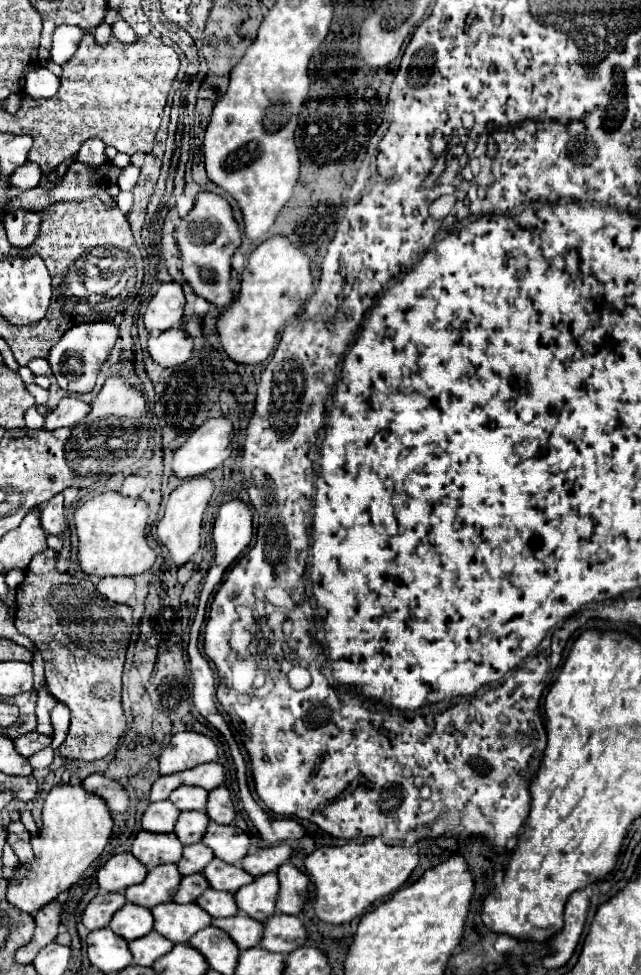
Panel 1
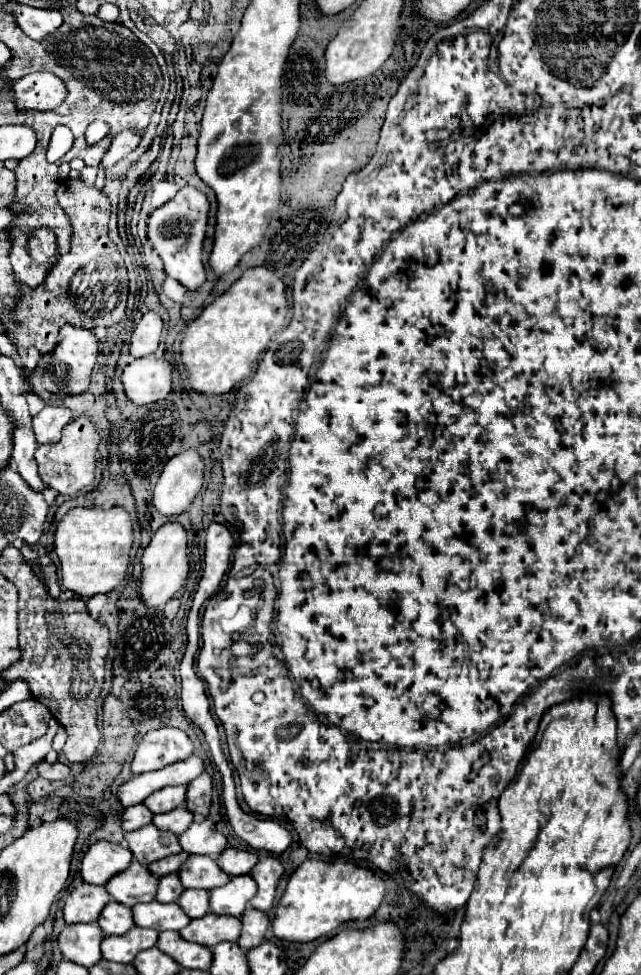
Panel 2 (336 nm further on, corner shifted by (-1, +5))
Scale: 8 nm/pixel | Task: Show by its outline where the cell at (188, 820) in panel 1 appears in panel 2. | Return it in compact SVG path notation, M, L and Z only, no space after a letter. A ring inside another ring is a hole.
M179 807L179 809L173 809L169 813L161 813L161 815L153 815L153 825L159 827L159 829L167 829L175 835L181 835L187 831L187 827L193 823L193 813L187 811L185 807Z

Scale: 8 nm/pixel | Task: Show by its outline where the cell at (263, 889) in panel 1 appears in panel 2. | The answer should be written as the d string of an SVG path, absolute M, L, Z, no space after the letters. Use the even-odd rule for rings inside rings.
M249 873L241 877L231 877L227 885L211 891L211 911L217 915L241 917L255 895L257 883Z

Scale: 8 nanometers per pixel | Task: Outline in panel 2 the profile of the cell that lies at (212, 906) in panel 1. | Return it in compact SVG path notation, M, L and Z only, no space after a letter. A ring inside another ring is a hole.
M185 889L179 897L183 911L193 917L203 917L209 913L209 891L207 889Z

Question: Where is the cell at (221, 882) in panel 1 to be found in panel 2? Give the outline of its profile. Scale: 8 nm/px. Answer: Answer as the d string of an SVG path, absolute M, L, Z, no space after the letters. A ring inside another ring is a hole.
M191 855L187 863L181 865L179 877L187 889L193 887L207 891L215 887L223 887L231 879L231 875L227 875L213 857L201 857L201 855Z

